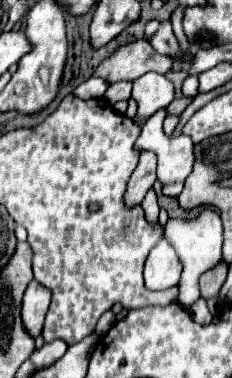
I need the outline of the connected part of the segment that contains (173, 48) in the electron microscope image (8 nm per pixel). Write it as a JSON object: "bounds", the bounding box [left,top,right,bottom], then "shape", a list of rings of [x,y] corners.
{"bounds":[151,21,193,67],"shape":[[[163,21],[161,23],[161,29],[155,33],[155,37],[151,39],[151,45],[157,53],[161,55],[169,55],[173,61],[183,61],[185,67],[191,65],[191,59],[193,59],[193,53],[181,53],[179,49],[179,41],[177,37],[173,35],[173,29],[171,29],[171,23],[169,21]]]}

